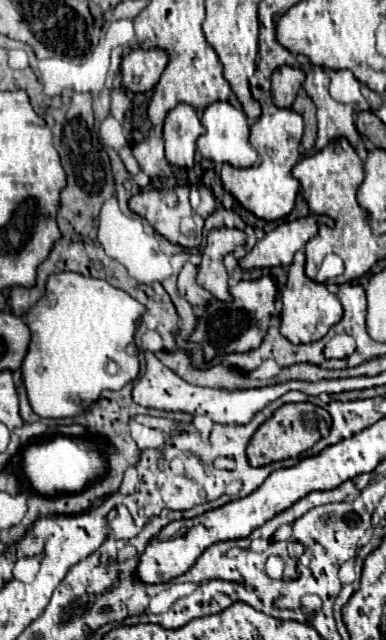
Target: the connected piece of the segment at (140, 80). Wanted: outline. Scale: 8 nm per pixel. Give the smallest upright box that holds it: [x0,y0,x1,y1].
[120,48,168,92]

